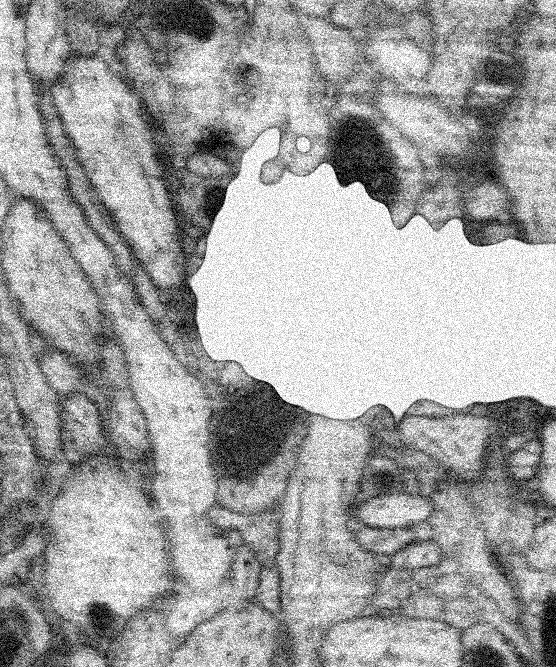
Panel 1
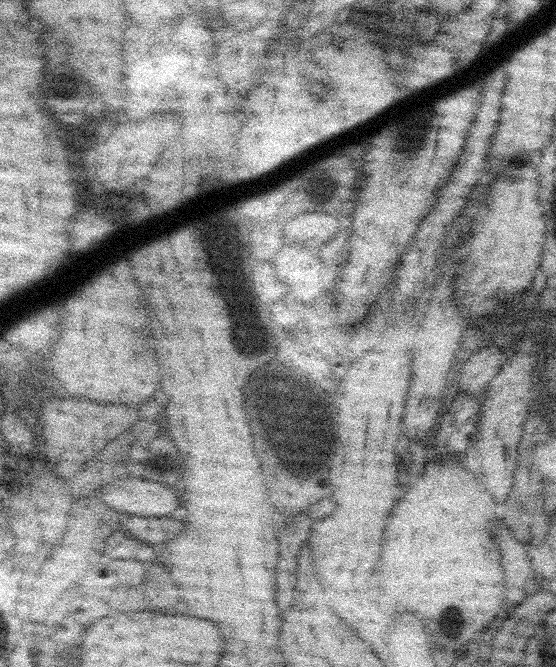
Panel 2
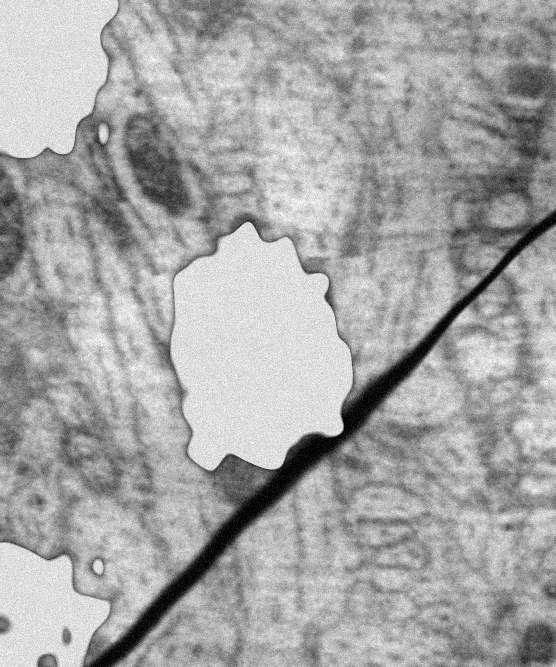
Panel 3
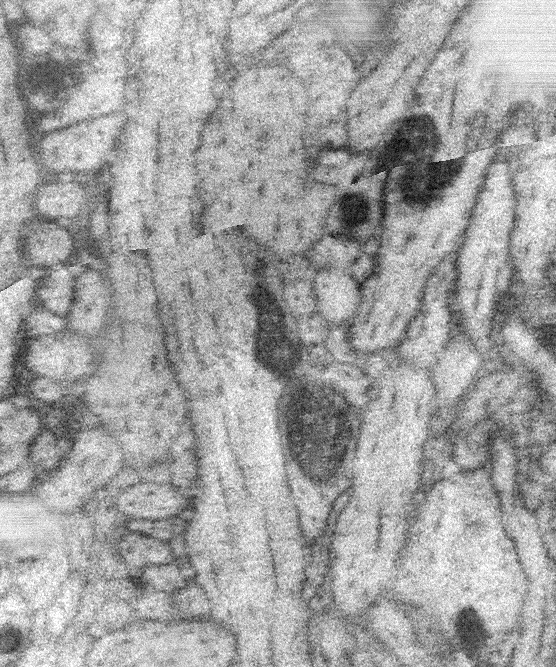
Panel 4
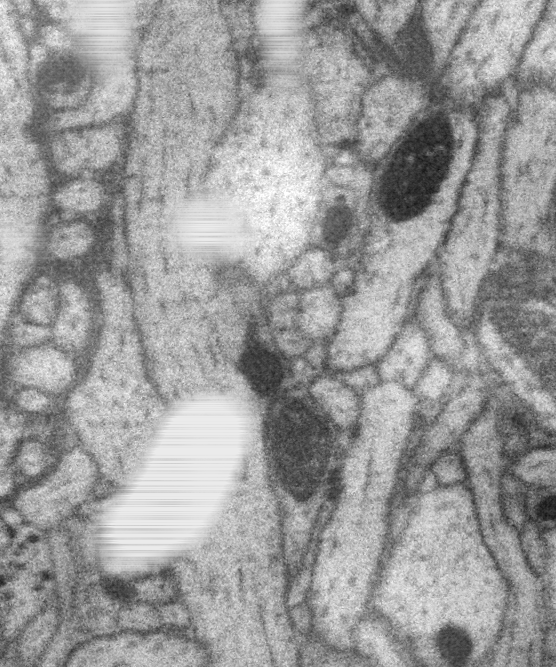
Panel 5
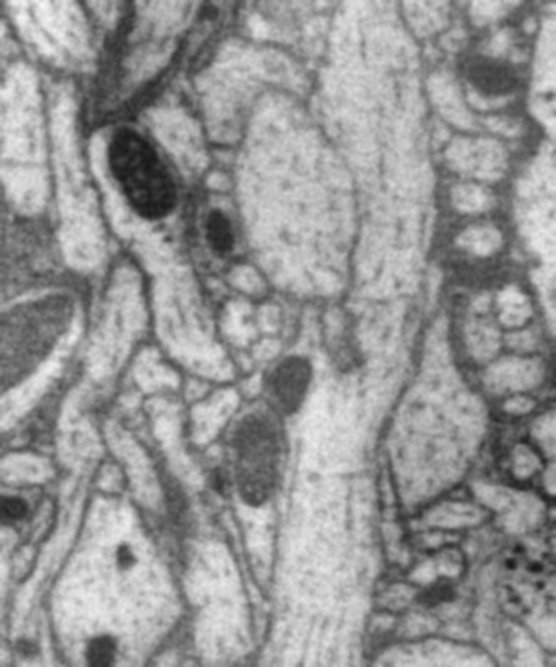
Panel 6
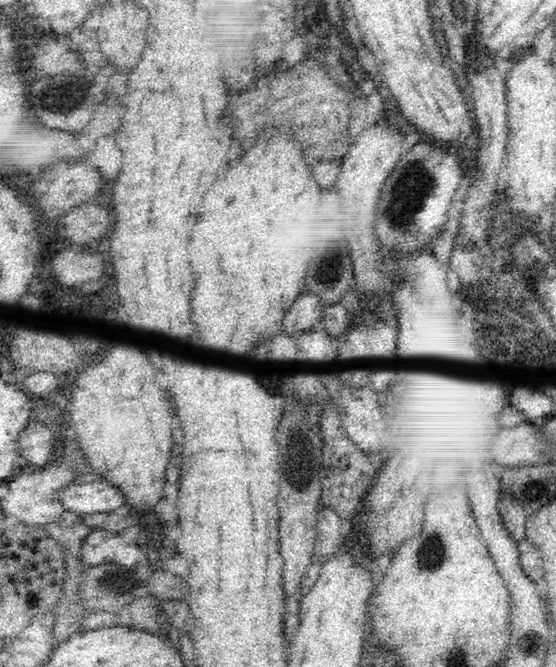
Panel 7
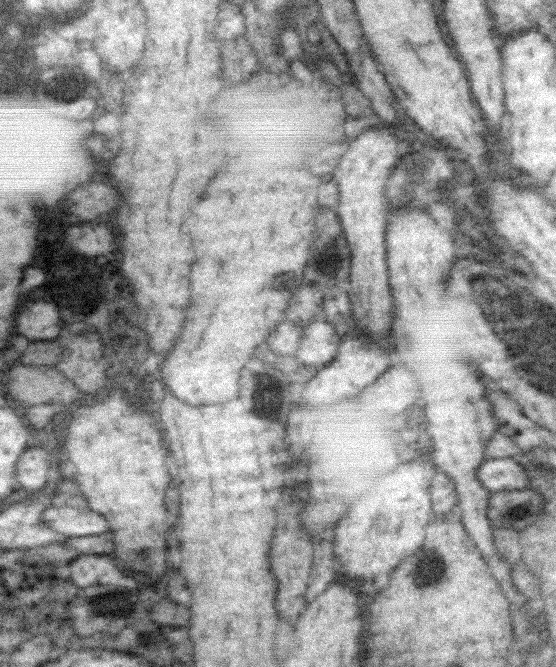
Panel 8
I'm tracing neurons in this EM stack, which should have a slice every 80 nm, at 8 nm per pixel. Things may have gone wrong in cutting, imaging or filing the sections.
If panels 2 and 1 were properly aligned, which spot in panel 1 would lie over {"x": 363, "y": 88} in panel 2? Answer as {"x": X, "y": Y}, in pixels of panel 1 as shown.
{"x": 203, "y": 69}

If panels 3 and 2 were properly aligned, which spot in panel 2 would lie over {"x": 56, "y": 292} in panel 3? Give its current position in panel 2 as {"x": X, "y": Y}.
{"x": 516, "y": 274}

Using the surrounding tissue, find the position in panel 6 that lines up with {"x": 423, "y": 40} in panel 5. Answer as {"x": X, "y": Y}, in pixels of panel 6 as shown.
{"x": 132, "y": 40}

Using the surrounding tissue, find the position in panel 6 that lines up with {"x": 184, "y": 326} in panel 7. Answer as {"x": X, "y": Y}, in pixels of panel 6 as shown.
{"x": 367, "y": 295}

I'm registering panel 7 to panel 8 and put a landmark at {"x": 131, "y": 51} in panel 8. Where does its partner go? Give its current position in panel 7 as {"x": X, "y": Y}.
{"x": 129, "y": 67}

